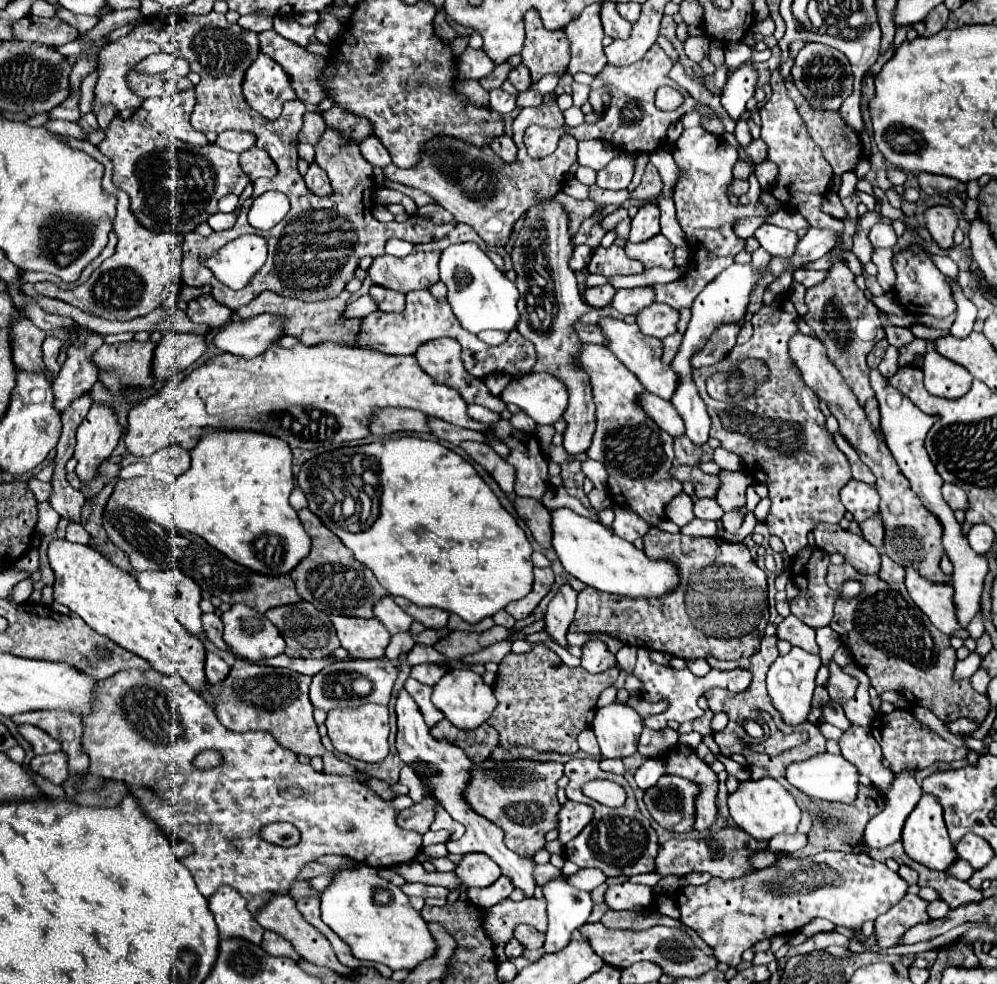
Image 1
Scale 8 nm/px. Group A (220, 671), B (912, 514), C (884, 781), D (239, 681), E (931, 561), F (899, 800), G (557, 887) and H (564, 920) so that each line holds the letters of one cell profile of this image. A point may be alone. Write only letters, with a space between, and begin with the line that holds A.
A
B E
C
D
F
G H

